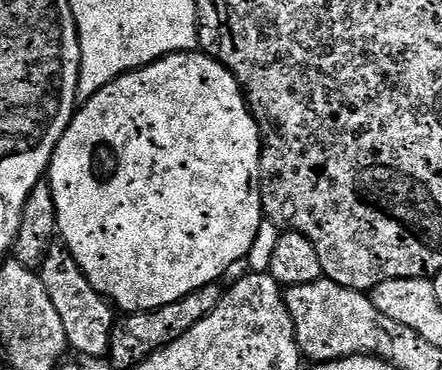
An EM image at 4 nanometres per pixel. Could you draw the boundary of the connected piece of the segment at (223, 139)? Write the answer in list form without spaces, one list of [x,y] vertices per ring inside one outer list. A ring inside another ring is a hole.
[[[189,52],[187,54],[167,54],[165,58],[160,58],[157,62],[152,62],[148,66],[144,66],[141,70],[131,70],[128,74],[123,74],[121,78],[116,78],[110,84],[106,84],[93,96],[87,99],[73,114],[70,124],[66,128],[66,132],[62,136],[62,140],[58,140],[56,151],[52,154],[52,162],[48,166],[46,181],[52,185],[54,192],[54,204],[56,205],[56,229],[59,237],[70,248],[70,252],[74,252],[74,260],[78,260],[78,264],[82,264],[82,272],[86,272],[86,280],[90,280],[90,284],[94,284],[94,288],[101,294],[103,298],[108,299],[117,311],[123,312],[125,315],[141,314],[147,310],[157,310],[166,304],[174,304],[178,300],[182,300],[186,296],[203,291],[203,286],[208,286],[211,282],[216,282],[235,262],[243,263],[247,259],[250,252],[250,244],[254,244],[254,236],[258,236],[258,228],[260,223],[265,221],[264,209],[262,208],[262,200],[260,199],[260,152],[262,149],[262,139],[260,137],[260,126],[254,120],[252,111],[248,109],[248,102],[244,99],[244,91],[236,82],[236,77],[226,69],[222,63],[215,62],[210,55],[203,52]]]

